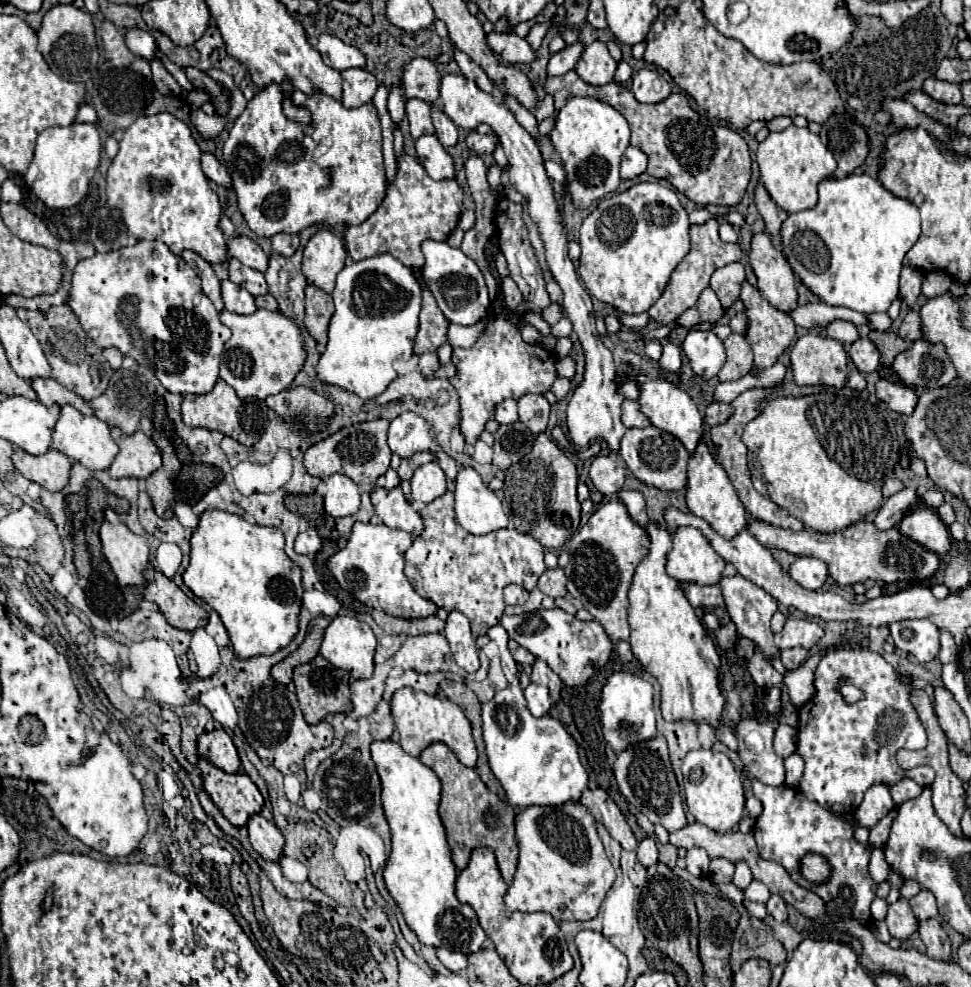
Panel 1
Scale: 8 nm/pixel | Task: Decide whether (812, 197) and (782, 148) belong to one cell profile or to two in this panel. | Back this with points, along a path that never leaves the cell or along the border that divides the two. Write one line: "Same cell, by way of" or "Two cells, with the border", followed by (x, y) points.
Same cell, by way of (808, 188)

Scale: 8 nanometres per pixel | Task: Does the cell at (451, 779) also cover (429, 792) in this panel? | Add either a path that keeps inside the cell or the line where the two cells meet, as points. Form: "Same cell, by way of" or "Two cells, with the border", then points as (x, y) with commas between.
Two cells, with the border (419, 758), (426, 767), (430, 767), (434, 771), (436, 777), (440, 780), (442, 790), (439, 814), (442, 825), (444, 825), (446, 830), (448, 844)

